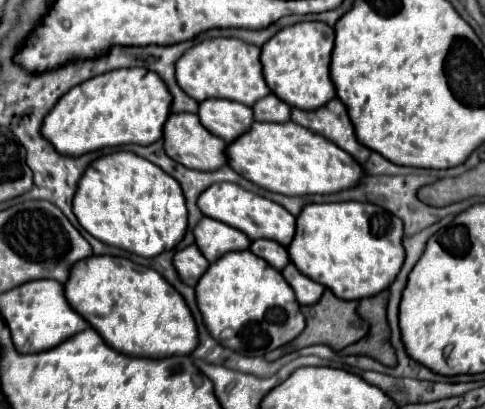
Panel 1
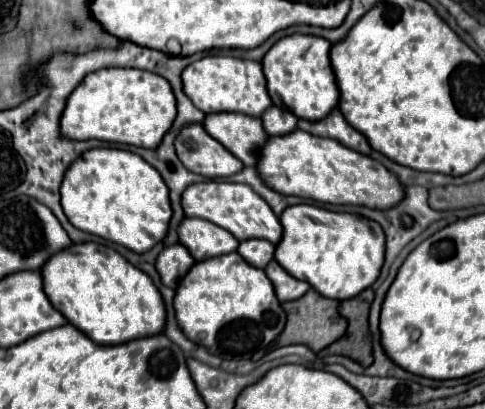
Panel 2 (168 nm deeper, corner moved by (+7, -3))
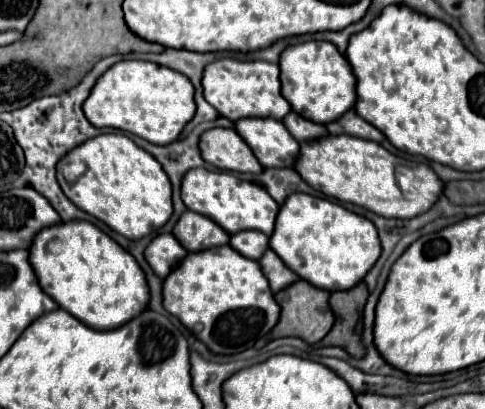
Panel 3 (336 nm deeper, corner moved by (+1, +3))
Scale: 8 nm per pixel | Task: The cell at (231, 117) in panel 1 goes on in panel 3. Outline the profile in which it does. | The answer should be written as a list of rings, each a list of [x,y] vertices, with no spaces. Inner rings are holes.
[[[247,117],[235,123],[235,131],[251,147],[263,167],[293,167],[299,143],[283,129],[281,121]]]

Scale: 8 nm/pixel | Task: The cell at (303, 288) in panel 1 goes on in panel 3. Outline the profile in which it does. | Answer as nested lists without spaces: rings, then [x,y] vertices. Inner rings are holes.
[[[271,249],[263,255],[263,259],[259,259],[259,263],[261,263],[265,277],[269,279],[273,293],[279,293],[279,291],[287,289],[289,285],[293,285],[295,281],[299,281],[299,277]]]

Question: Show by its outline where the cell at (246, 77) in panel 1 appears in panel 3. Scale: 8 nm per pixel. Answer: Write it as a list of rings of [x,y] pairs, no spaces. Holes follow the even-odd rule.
[[[217,59],[209,63],[203,71],[203,95],[217,109],[219,115],[229,121],[241,117],[273,117],[283,119],[291,105],[281,95],[279,65],[267,61],[237,61],[237,59]]]

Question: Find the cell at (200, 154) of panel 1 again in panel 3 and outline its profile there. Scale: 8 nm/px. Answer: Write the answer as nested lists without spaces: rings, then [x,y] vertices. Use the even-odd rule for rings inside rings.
[[[215,127],[199,137],[201,157],[217,169],[237,173],[261,173],[261,163],[253,155],[247,143],[233,131]]]

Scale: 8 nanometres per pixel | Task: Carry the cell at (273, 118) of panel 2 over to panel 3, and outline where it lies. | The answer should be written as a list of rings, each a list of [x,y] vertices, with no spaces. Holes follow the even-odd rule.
[[[291,111],[291,113],[287,113],[287,115],[283,117],[283,125],[287,127],[287,131],[289,131],[299,143],[327,135],[327,131],[323,129],[323,125],[313,123],[313,121],[307,121],[307,119],[303,119],[299,113],[295,113],[295,111]]]

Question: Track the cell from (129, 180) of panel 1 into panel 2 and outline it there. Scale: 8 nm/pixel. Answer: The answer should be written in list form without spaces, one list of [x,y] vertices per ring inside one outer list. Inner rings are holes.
[[[107,147],[89,149],[69,165],[61,183],[61,205],[77,229],[119,243],[135,253],[145,253],[163,241],[173,215],[169,191],[157,169],[149,167],[137,153]]]

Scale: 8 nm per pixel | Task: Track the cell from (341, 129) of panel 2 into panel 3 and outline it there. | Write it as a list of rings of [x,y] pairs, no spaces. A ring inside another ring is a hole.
[[[353,109],[343,113],[337,121],[327,123],[325,129],[333,135],[353,135],[353,137],[375,141],[375,143],[381,143],[385,139],[385,135],[379,129],[375,129],[371,123],[361,119]]]

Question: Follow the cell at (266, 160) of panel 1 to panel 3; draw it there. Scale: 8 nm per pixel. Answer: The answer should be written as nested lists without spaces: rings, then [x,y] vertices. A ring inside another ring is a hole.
[[[323,135],[319,139],[301,143],[293,169],[313,189],[317,189],[329,197],[335,197],[339,201],[347,201],[347,203],[365,207],[373,213],[379,213],[381,217],[417,217],[419,213],[425,213],[443,191],[443,183],[439,181],[439,177],[433,173],[433,169],[427,163],[407,161],[403,157],[389,153],[379,143],[363,141],[359,137],[347,137],[347,135]]]

